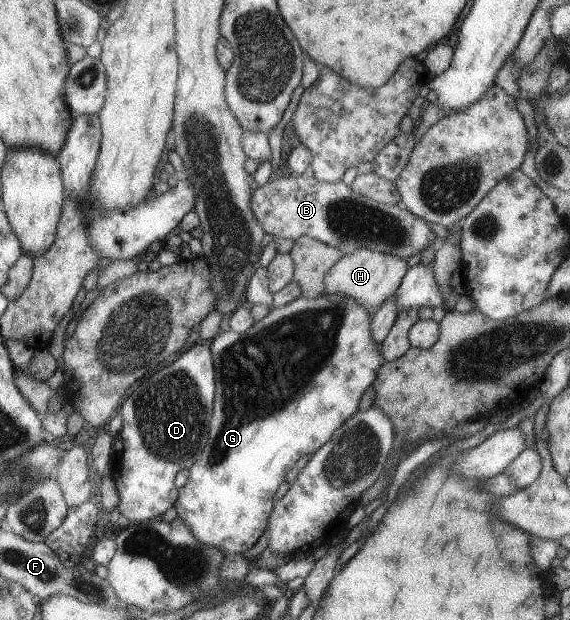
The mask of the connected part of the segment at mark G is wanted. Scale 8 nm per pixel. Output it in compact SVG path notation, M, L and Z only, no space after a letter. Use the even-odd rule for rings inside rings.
M325 293L317 298L301 296L285 306L271 308L262 320L255 321L251 328L245 332L236 333L225 328L219 336L209 342L209 345L216 376L213 418L209 424L207 444L204 446L199 460L189 468L189 478L186 484L178 489L178 499L174 506L178 516L193 531L197 540L223 549L226 556L230 554L246 555L266 531L268 518L274 507L275 491L285 481L287 472L293 468L301 456L307 456L309 453L312 455L318 448L324 447L324 444L331 440L335 431L359 411L359 400L375 382L378 370L384 363L384 358L381 354L381 347L378 347L372 335L372 315L358 300L343 293ZM297 366L301 368L305 378L297 378Z

